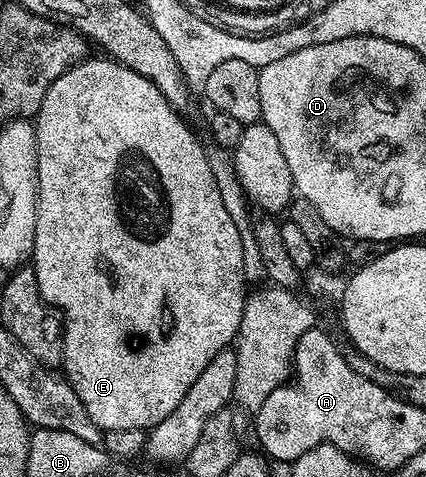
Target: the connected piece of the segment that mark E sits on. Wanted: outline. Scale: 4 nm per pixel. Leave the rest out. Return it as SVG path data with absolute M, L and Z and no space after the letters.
M87 57L86 61L77 62L68 72L61 74L48 88L37 115L33 119L36 140L38 141L38 207L36 208L36 240L32 255L32 269L36 276L36 284L40 288L40 296L49 306L57 308L61 313L64 323L62 332L64 377L76 392L76 396L80 396L80 404L84 404L84 408L88 408L88 416L92 416L92 420L104 432L112 428L140 428L149 432L153 430L156 424L160 424L160 420L164 420L164 416L172 416L172 412L176 412L176 404L180 404L180 400L184 400L188 388L192 388L192 384L196 384L196 376L200 376L200 372L204 372L204 368L208 368L212 356L216 356L216 352L227 349L237 339L244 304L248 297L248 289L246 290L246 250L242 247L242 234L238 231L238 222L230 215L230 210L226 207L225 200L222 199L222 190L218 187L217 180L214 179L210 158L206 155L205 148L198 143L197 136L190 131L189 124L182 119L185 117L179 111L174 110L172 104L168 104L168 100L164 100L160 88L156 88L156 84L152 84L152 80L132 72L126 66L121 66L119 62L115 62L109 57L101 57Z

